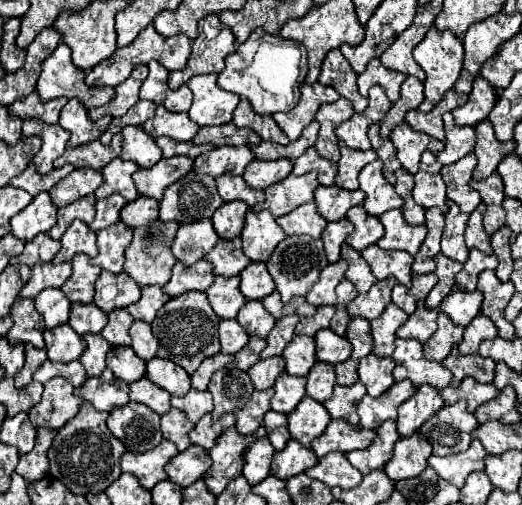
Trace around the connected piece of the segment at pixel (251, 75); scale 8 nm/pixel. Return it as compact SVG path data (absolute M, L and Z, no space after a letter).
M253 30L251 36L225 58L225 68L217 76L217 86L249 100L255 114L267 116L275 112L287 112L297 104L305 74L307 58L303 46L299 48L297 42L267 36L265 30Z

